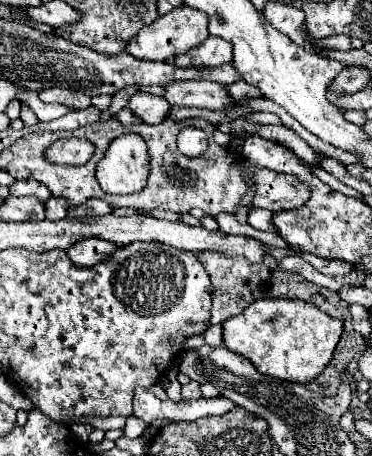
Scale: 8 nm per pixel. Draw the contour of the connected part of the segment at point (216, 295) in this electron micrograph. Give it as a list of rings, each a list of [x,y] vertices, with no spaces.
[[[198,252],[196,256],[212,280],[210,324],[222,324],[224,320],[240,314],[248,304],[252,304],[258,298],[300,298],[304,302],[314,302],[316,308],[320,308],[322,312],[326,312],[332,318],[338,318],[338,320],[350,318],[348,302],[342,302],[342,298],[338,298],[336,292],[310,284],[300,274],[278,270],[276,260],[270,254],[266,258],[262,258],[262,262],[258,262],[258,264],[250,262],[248,258],[242,258],[240,254],[228,256],[222,252]]]

